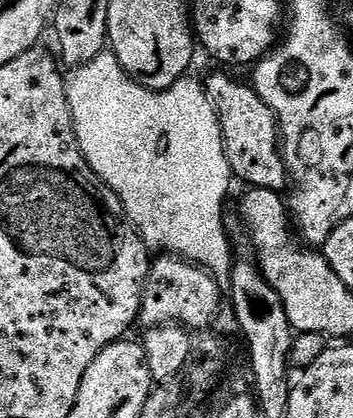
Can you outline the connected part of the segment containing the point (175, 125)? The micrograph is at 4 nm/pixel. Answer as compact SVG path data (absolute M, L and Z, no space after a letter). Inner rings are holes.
M103 52L99 56L95 56L95 60L91 60L86 66L76 67L66 77L65 91L69 101L69 111L73 117L73 135L77 138L77 147L81 149L87 164L97 173L99 180L106 182L111 188L111 192L115 192L121 197L125 215L132 222L134 230L140 234L145 245L154 251L183 258L186 262L192 262L208 270L216 278L218 286L227 288L231 284L231 272L235 261L234 251L232 249L229 251L229 234L225 231L225 197L229 194L229 182L234 181L233 170L225 155L215 108L211 104L211 100L207 100L204 85L200 81L192 82L191 79L192 77L186 76L180 78L171 88L151 91L130 78L112 52Z

